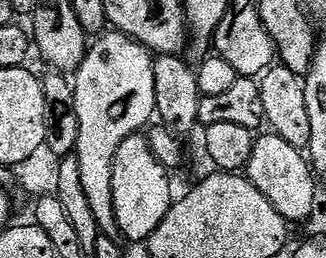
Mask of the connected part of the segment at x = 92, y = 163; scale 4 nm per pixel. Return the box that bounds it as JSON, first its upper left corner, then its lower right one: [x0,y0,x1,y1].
[74,32,156,238]

